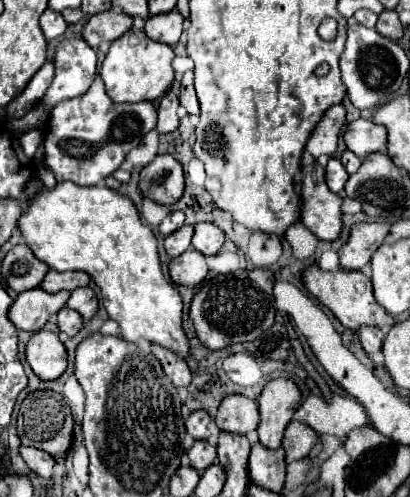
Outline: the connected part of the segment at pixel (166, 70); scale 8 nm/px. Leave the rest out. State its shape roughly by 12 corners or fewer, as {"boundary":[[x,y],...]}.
{"boundary":[[142,30],[110,44],[100,68],[118,104],[162,98],[174,52]]}

